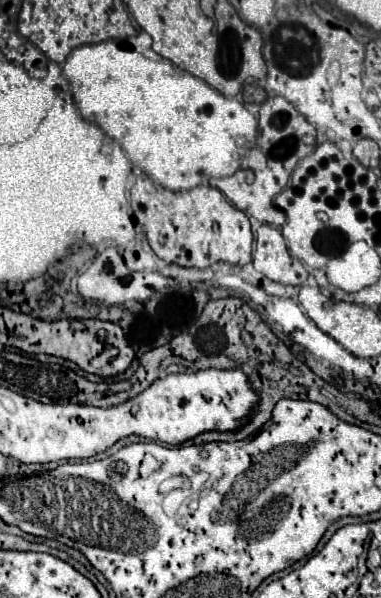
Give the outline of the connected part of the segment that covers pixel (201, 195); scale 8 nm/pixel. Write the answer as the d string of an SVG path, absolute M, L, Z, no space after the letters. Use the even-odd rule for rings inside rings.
M141 174L131 190L131 204L137 222L145 228L153 252L165 262L175 262L179 266L201 266L201 262L231 262L245 266L251 262L253 232L247 214L233 208L227 198L211 186L171 192Z

